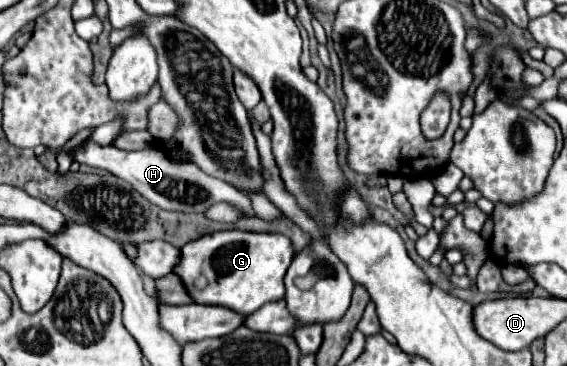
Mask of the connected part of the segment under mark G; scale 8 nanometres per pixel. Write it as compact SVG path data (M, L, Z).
M224 230L184 244L180 248L180 262L176 264L174 274L180 276L194 302L224 306L248 316L260 306L284 298L282 280L292 256L294 250L290 240L280 234Z

